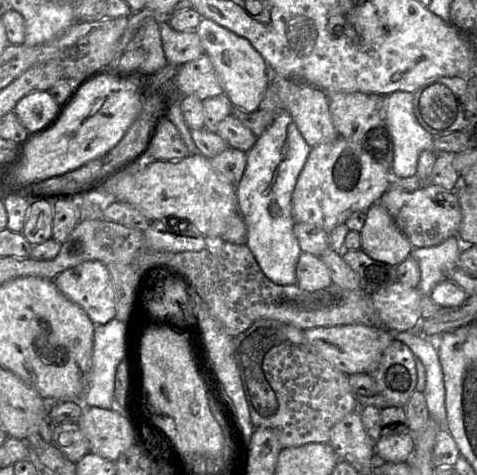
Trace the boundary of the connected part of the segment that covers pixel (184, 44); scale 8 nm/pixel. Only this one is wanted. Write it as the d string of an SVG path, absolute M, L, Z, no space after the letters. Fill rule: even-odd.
M167 19L159 23L159 31L165 57L172 66L181 66L205 53L196 30L175 31Z

